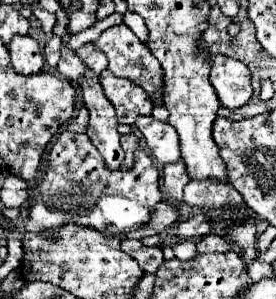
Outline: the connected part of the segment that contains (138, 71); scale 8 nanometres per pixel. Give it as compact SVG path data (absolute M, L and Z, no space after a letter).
M125 25L109 27L101 33L97 41L93 41L109 59L109 71L117 77L127 77L141 85L149 95L157 87L163 87L163 69L161 63L145 49L135 33Z

